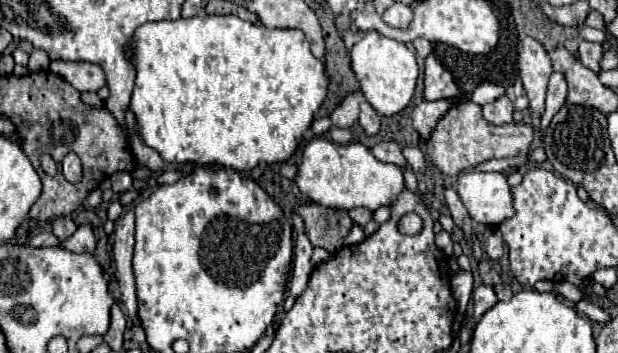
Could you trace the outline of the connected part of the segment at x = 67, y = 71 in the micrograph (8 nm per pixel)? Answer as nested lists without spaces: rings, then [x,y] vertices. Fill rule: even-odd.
[[[52,60],[50,72],[58,74],[60,78],[66,78],[66,82],[70,82],[70,86],[74,86],[80,92],[98,92],[106,84],[102,68],[90,62]]]

